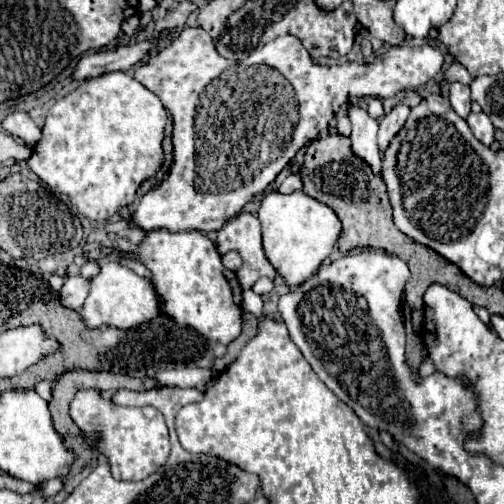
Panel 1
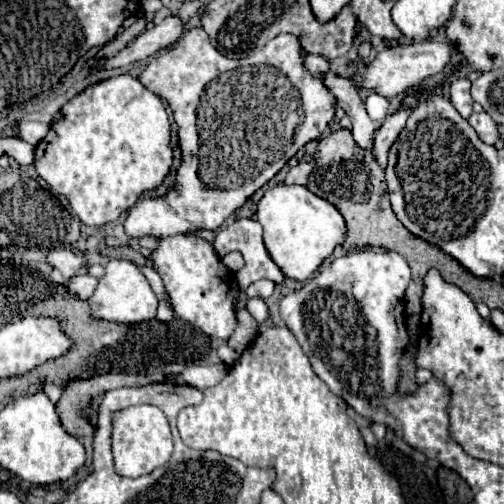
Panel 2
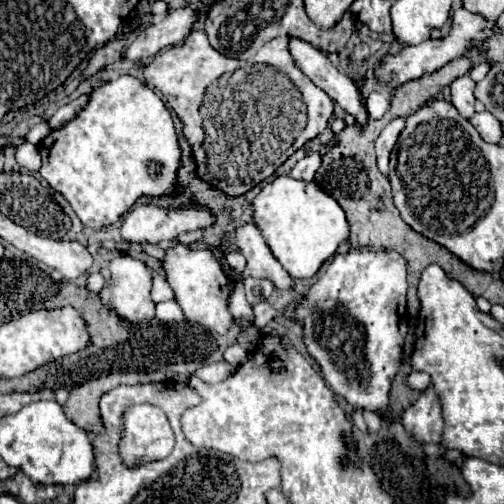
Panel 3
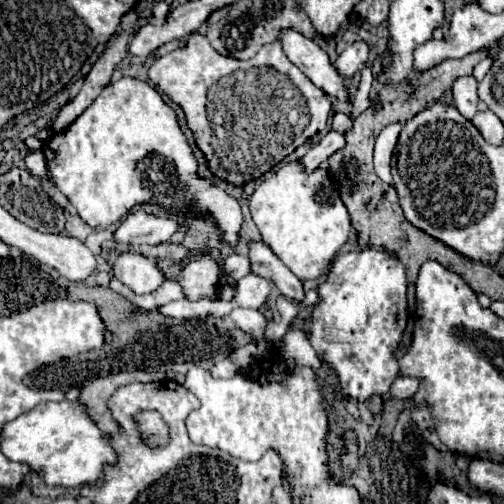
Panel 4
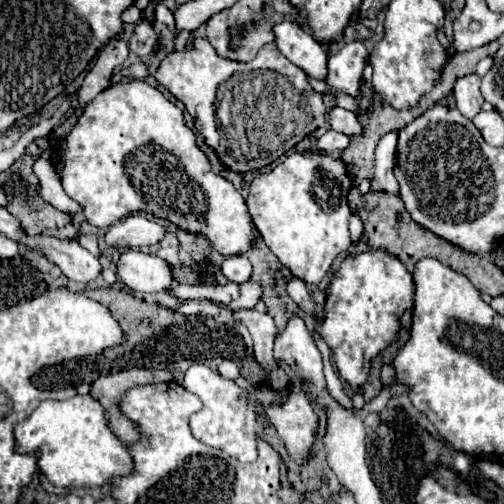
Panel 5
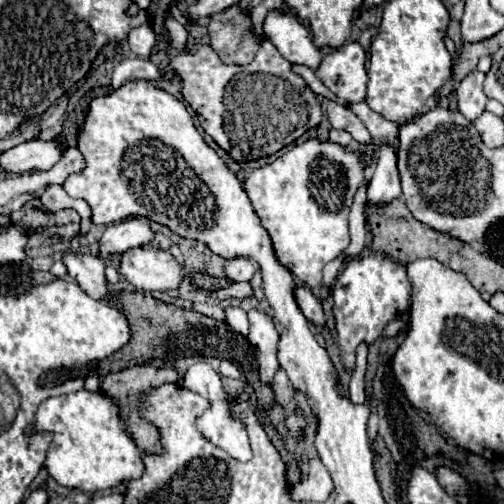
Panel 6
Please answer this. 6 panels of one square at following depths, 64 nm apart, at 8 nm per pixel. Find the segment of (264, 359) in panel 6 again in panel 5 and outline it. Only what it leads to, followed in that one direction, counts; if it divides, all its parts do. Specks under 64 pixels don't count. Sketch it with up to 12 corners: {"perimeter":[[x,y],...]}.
{"perimeter":[[236,310],[234,320],[248,328],[258,364],[276,366],[272,344],[276,324],[258,310]]}

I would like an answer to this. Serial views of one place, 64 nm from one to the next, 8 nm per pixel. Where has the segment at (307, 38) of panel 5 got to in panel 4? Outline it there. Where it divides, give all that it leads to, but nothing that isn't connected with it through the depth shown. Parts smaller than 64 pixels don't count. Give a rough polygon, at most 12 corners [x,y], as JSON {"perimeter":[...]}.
{"perimeter":[[284,30],[282,48],[320,90],[350,102],[346,80],[310,38]]}

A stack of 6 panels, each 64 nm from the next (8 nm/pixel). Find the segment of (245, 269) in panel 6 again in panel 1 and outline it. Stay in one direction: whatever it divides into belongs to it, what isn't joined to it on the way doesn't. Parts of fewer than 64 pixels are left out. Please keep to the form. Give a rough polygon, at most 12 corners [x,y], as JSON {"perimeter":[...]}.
{"perimeter":[[228,252],[222,262],[232,272],[240,270],[242,258],[238,252]]}

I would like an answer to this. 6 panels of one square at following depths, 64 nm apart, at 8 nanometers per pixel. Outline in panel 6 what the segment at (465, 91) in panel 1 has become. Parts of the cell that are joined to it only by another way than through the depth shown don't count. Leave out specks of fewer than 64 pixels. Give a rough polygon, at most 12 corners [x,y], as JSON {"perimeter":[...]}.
{"perimeter":[[474,70],[456,86],[458,110],[472,122],[488,102],[484,74]]}

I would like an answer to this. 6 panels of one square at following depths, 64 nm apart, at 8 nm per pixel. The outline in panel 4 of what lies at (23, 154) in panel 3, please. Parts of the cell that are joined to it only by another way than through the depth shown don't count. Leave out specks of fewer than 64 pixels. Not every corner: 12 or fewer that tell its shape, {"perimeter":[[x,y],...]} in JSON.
{"perimeter":[[28,150],[26,168],[34,176],[48,178],[46,160],[40,150]]}

